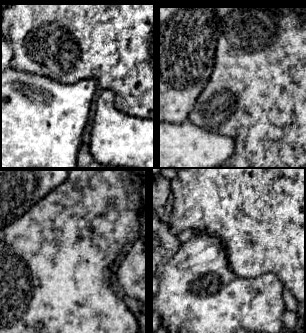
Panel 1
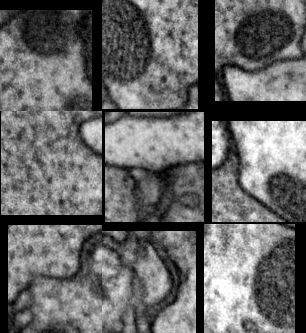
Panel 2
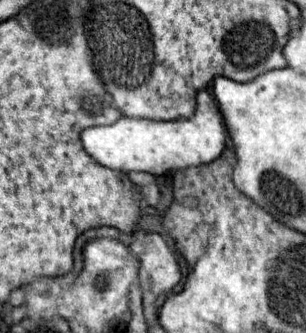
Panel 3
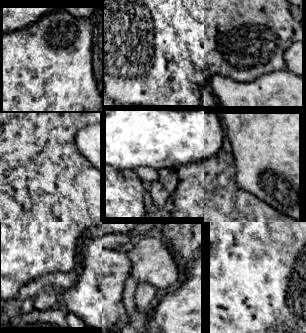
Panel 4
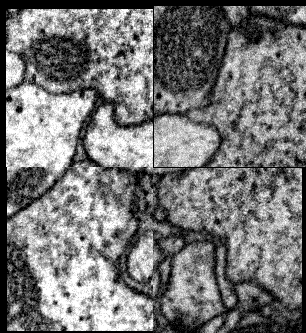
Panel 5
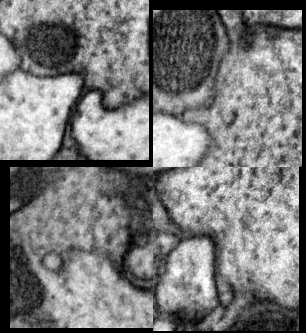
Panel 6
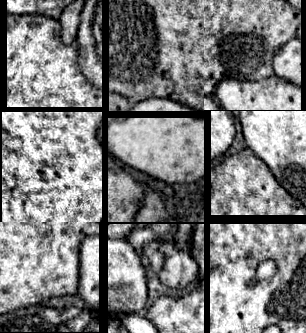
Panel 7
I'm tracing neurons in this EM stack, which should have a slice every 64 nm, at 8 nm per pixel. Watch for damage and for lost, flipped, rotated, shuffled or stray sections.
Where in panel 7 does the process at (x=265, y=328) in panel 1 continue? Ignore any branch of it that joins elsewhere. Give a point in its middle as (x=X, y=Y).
(x=117, y=280)

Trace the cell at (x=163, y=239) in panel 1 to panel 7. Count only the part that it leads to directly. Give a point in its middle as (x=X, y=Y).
(x=181, y=268)

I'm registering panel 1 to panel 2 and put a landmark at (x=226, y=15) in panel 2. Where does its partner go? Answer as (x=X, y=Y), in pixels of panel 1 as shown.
(x=90, y=30)

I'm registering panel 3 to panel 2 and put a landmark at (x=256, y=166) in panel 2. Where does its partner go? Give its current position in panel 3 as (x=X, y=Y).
(x=248, y=161)

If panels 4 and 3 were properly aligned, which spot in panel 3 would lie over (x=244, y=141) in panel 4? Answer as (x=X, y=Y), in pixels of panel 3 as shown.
(x=250, y=140)

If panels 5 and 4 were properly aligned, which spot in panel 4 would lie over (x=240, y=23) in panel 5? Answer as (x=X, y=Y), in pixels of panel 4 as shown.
(x=73, y=26)

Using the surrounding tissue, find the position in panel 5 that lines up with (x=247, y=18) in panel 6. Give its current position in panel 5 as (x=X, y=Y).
(x=252, y=15)

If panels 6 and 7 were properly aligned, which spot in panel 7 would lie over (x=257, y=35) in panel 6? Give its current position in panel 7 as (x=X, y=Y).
(x=49, y=21)

